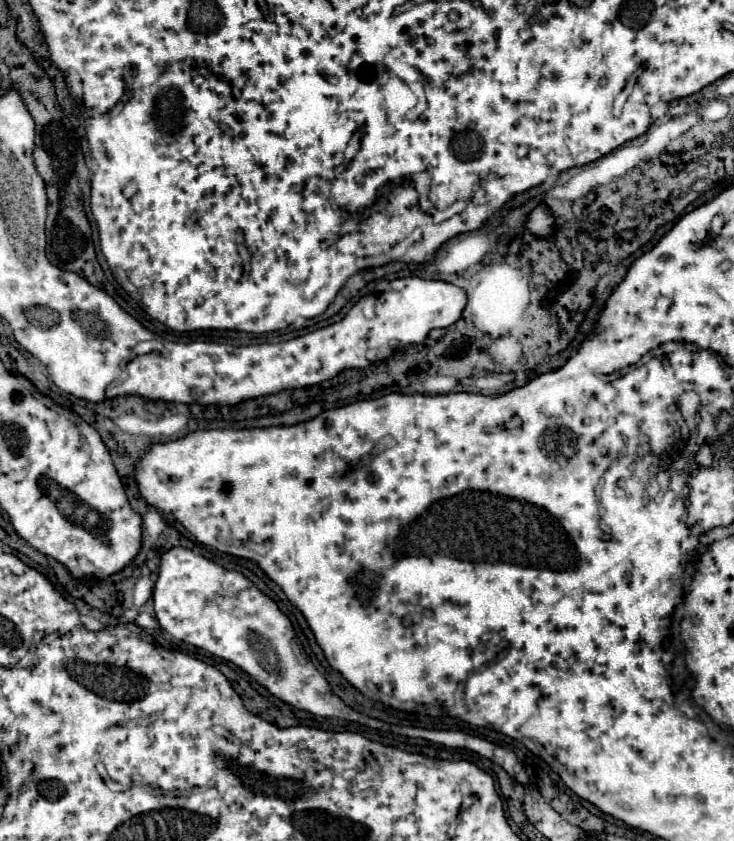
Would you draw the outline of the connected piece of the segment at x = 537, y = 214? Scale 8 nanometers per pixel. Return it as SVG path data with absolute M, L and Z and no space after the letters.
M538 205L530 217L528 217L528 229L536 235L536 237L550 237L552 235L552 229L554 227L554 217L552 213L544 207L544 205Z

